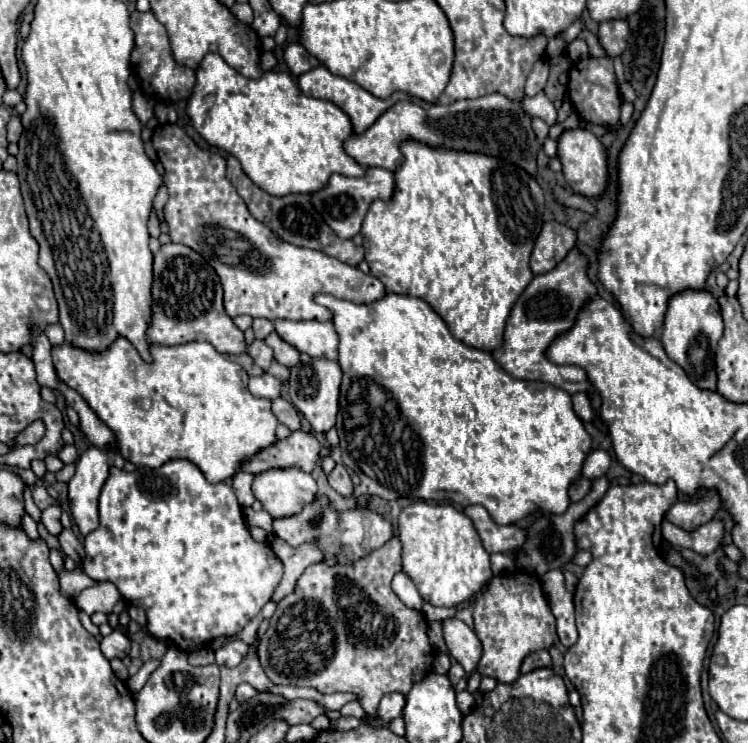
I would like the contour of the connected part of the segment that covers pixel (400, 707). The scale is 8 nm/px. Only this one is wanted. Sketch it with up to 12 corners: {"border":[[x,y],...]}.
{"border":[[388,693],[380,701],[376,717],[368,717],[376,725],[386,725],[404,711],[406,695]]}

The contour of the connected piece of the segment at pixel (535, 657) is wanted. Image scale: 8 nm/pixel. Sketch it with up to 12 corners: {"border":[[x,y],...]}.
{"border":[[536,651],[522,663],[522,673],[552,667],[548,651]]}

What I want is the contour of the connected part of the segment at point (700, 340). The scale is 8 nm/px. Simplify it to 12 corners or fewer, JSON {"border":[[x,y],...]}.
{"border":[[704,289],[668,299],[660,341],[702,389],[716,389],[720,305]]}

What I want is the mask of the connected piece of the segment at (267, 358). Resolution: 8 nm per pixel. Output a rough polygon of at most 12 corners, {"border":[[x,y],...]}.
{"border":[[254,339],[248,345],[248,355],[264,371],[270,367],[272,349]]}

